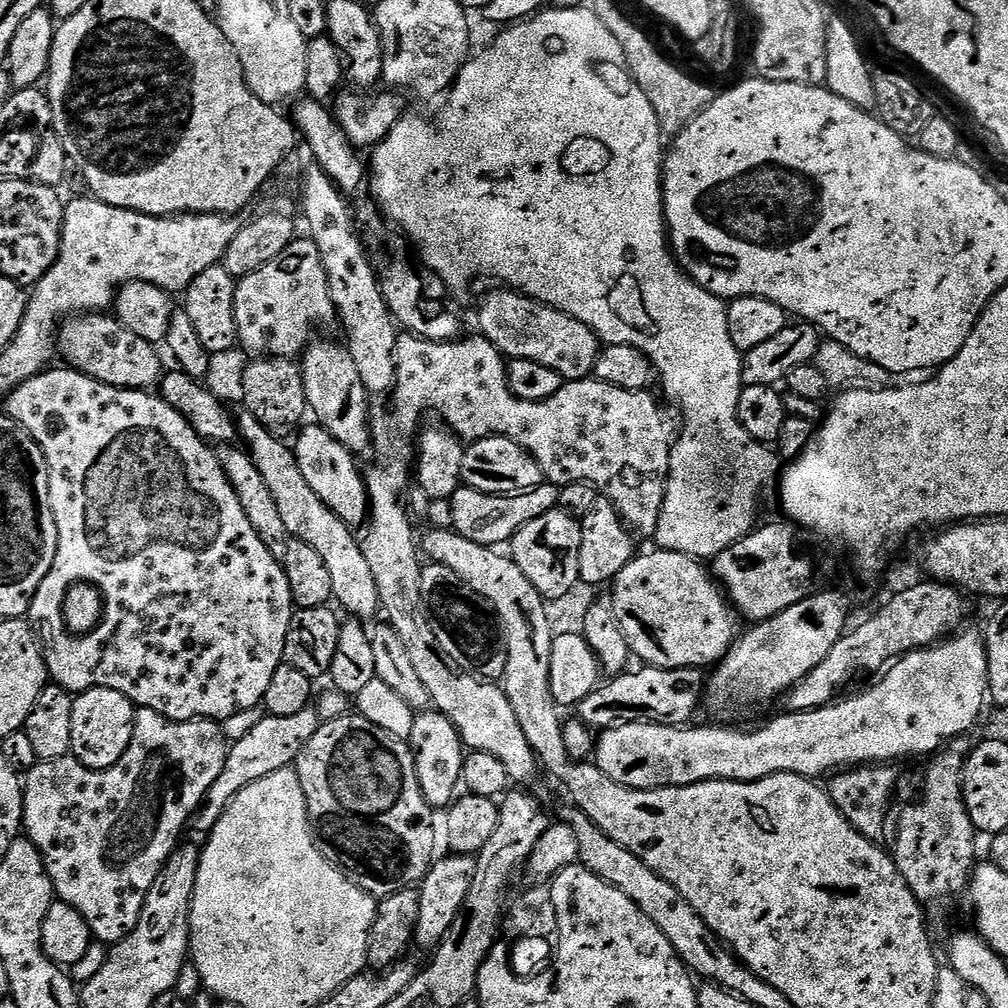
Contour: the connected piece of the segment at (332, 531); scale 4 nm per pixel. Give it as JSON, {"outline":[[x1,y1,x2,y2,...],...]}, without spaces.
{"outline":[[246,410,237,411,234,416,238,429,239,439,249,456,252,457,254,466,262,473,262,478,266,478,266,487,270,494,274,494,274,502,278,505,278,511,282,522,286,525,289,537,293,540,306,542,306,546,311,546,320,557,322,562,330,569,330,582,332,583,332,594,335,603,340,603,348,611,349,617,361,622,368,622,375,612,381,611,380,599,378,598,378,586,374,582,374,574,370,570,370,565,366,562,361,541,356,540,353,529,342,518,334,515,328,507,310,490,310,485,306,483,306,478,302,478,302,470,296,461,295,451,288,448,281,437,270,434]]}

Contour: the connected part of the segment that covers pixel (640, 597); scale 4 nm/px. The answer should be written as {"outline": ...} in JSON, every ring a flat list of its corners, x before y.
{"outline":[[655,551,633,556,610,588,610,603,633,657,649,668,704,670,719,664,738,635,738,616,723,587,695,556]]}

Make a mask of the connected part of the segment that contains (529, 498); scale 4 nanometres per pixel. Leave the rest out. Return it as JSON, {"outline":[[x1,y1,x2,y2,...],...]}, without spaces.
{"outline":[[547,482,540,484,537,488,530,488,526,492,502,496,462,486,451,498,453,506,452,528,462,538,470,538,470,542,489,546,504,546,511,541,518,529,534,522,534,518,542,518,542,514,557,511,559,503,560,488]]}

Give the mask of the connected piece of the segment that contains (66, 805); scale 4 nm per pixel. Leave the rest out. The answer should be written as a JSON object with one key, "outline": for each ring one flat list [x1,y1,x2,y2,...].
{"outline":[[149,708,139,709,134,722,134,734,130,738,130,746,122,758,114,766,106,770,90,770,82,766,71,754,57,760,42,760,30,769,27,769,23,777,24,785,24,822,23,831,27,839,34,842,34,846,42,854,46,870,50,874,52,891,58,897,59,903,74,906,82,918,86,918,86,926,90,926,93,937,105,946,117,944,122,938,126,938,138,926,138,918,142,914,142,906,146,902,146,894,150,886,158,878,158,874,164,868,164,863,172,857,176,845,180,843,186,829,189,827,192,816,204,796,214,786,218,774,222,774,222,766,226,766,226,758,230,747,229,737,224,737,224,732,219,723,214,720,167,720,165,716,159,716]]}

